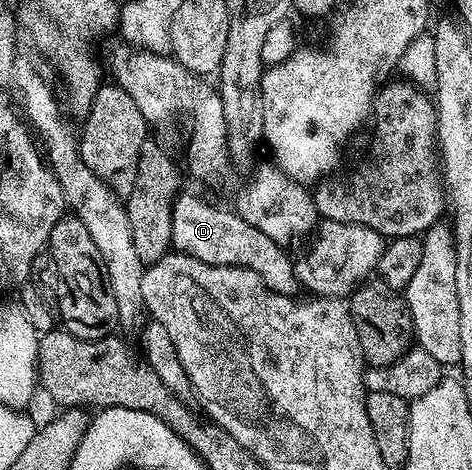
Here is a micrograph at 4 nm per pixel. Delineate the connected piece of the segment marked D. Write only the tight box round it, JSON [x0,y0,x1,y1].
[172,193,301,295]

